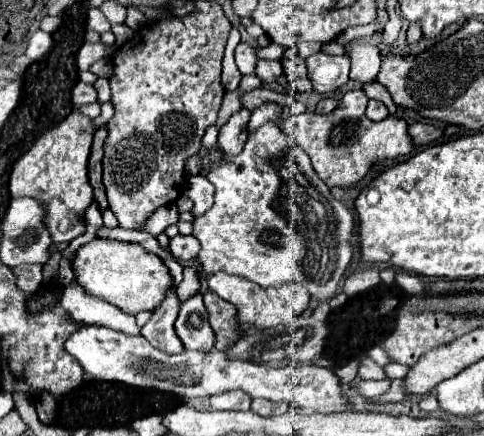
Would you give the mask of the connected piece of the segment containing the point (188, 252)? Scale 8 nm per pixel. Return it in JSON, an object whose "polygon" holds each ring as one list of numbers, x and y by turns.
{"polygon":[[176,235,170,239,170,251,174,257,178,257,182,261,190,261,198,255,200,245,194,235]]}

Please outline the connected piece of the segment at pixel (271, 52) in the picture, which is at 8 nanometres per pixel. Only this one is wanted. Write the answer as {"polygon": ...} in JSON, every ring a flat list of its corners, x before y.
{"polygon":[[270,43,266,46,266,51,264,49,256,49,256,51,258,51,258,59,266,60,279,60,284,53,283,47,275,43]]}

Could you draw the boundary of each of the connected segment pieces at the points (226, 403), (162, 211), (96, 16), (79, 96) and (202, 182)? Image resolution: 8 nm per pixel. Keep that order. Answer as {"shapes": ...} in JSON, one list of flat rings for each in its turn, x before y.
{"shapes":[[[234,389,234,391,226,391,226,393,210,397,210,405,216,411,224,411,224,409,248,411,252,405,252,397,248,393,242,393,240,389]],[[174,203,154,211,150,215,150,219,140,227,140,231,148,231,148,233,152,233,156,237,158,233,162,233,172,223,178,223,178,207]],[[90,9,88,11,88,27,98,31,98,33,110,31,110,23,106,21,106,17,104,17,104,13,100,9]],[[78,83,78,85,72,89,72,101,74,101,74,105,94,103,94,101,98,101,98,93,96,93,94,85,88,85,88,83]],[[200,173,200,175,194,175,188,179,184,195,194,201,192,213,198,217,198,215,206,213,206,209,210,209,210,205,214,201,214,185,210,185,210,181,206,181,206,175]]]}

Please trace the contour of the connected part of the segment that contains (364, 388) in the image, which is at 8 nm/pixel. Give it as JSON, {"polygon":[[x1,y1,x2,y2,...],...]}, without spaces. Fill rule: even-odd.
{"polygon":[[384,379,384,381,358,381,356,387,360,389,362,395,370,397,370,399,376,399,380,395,384,395,388,389,390,389,390,379]]}

